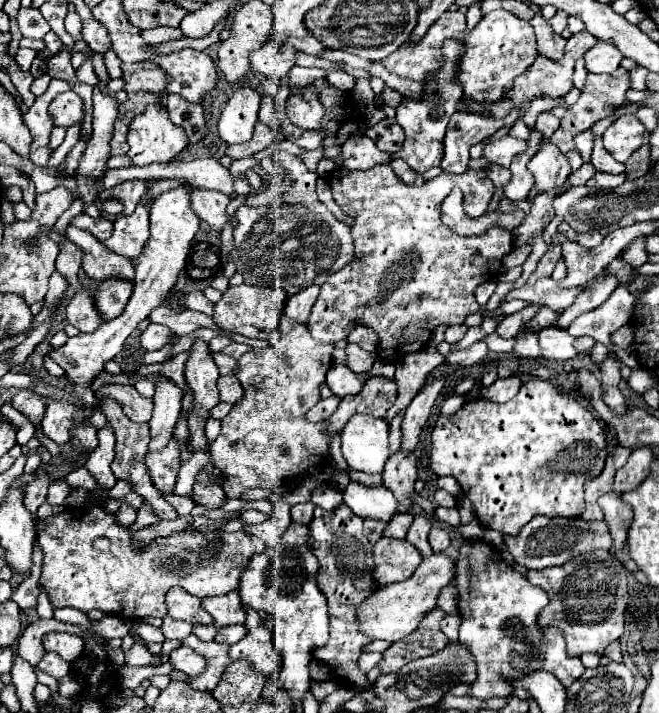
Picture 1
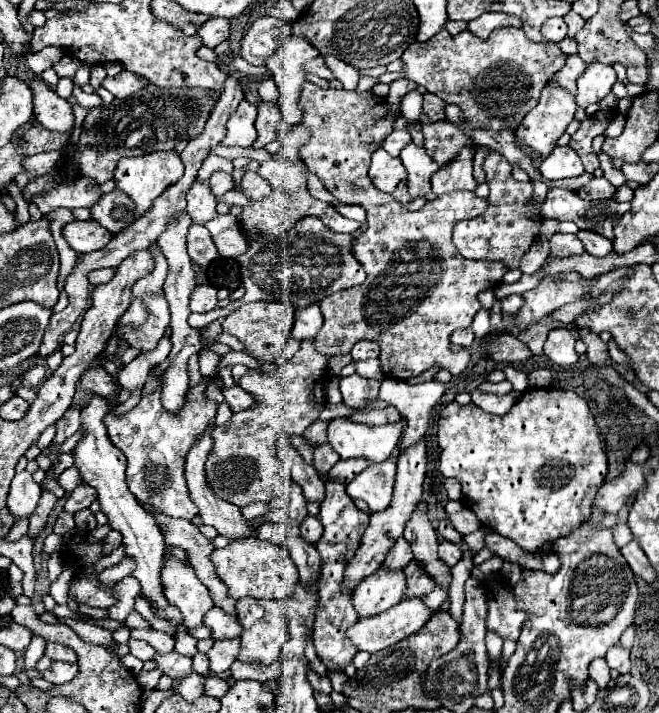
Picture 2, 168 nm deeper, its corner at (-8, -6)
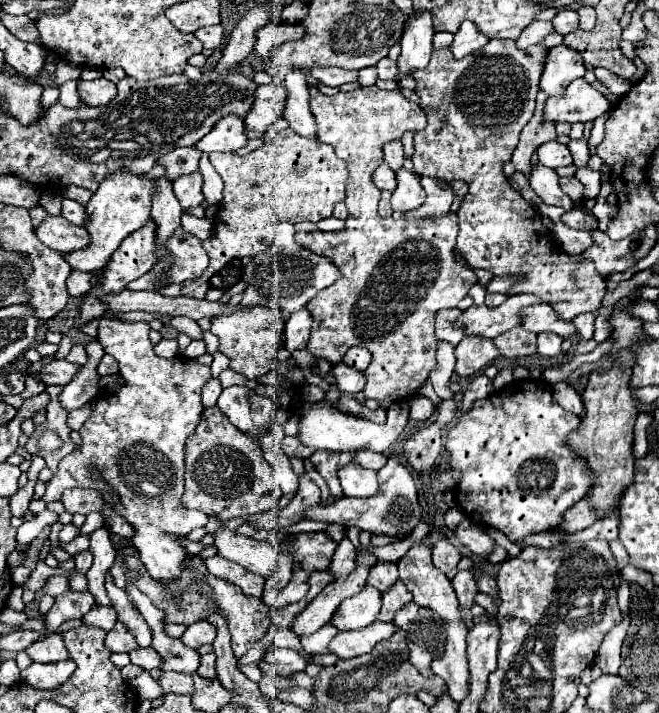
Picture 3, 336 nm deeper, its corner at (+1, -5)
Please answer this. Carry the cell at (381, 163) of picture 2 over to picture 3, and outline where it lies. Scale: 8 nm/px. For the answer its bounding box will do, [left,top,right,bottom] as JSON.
[371,162,395,192]

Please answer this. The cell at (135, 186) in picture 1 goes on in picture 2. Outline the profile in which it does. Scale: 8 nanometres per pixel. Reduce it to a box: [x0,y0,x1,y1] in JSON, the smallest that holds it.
[90,189,133,233]

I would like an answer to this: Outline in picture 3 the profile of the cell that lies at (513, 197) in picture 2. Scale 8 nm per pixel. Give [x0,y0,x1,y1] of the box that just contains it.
[411,40,607,320]

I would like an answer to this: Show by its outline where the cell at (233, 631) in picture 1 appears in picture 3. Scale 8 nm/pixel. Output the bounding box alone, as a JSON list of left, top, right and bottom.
[197,652,215,678]

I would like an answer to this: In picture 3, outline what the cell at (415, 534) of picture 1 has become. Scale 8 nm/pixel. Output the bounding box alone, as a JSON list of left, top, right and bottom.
[379,580,413,622]

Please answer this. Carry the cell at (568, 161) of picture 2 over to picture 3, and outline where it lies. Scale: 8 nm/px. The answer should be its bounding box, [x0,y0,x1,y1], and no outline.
[537,140,573,168]

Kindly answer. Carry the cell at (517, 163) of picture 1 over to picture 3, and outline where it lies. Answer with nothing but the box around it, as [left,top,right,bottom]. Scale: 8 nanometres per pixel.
[539,44,585,94]

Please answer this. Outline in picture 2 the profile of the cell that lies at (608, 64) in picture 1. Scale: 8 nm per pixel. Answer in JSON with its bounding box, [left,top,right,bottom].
[576,63,616,109]

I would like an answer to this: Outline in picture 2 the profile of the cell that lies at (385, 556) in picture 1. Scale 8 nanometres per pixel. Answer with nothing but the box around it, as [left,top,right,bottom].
[352,567,406,617]

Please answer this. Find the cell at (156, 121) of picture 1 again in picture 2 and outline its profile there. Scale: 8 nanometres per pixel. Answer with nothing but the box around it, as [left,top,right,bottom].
[114,151,184,219]

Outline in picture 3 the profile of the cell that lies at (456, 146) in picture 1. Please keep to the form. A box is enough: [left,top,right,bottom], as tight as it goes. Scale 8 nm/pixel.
[405,176,455,218]

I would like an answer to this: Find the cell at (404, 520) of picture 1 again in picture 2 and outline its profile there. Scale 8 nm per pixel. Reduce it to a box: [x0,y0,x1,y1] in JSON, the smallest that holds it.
[384,537,412,571]

